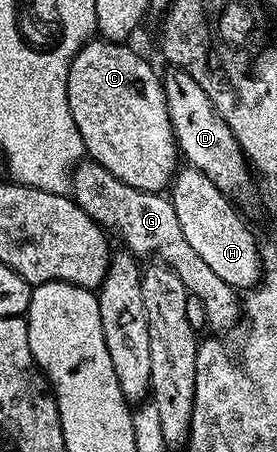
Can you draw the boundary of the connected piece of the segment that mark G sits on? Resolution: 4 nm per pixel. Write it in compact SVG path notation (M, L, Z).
M92 158L82 159L81 163L73 170L73 182L71 185L72 199L76 200L77 205L106 230L121 232L121 240L126 249L138 258L144 256L156 257L162 264L168 264L169 268L179 274L183 286L189 295L195 298L203 298L203 306L207 309L207 325L212 328L233 328L243 316L243 300L239 295L238 289L232 288L223 278L219 278L211 271L211 266L199 258L199 253L187 242L187 237L183 235L183 230L179 227L179 217L175 214L175 206L168 195L156 192L140 192L135 186L127 186L115 174L111 174L101 164L95 163Z

